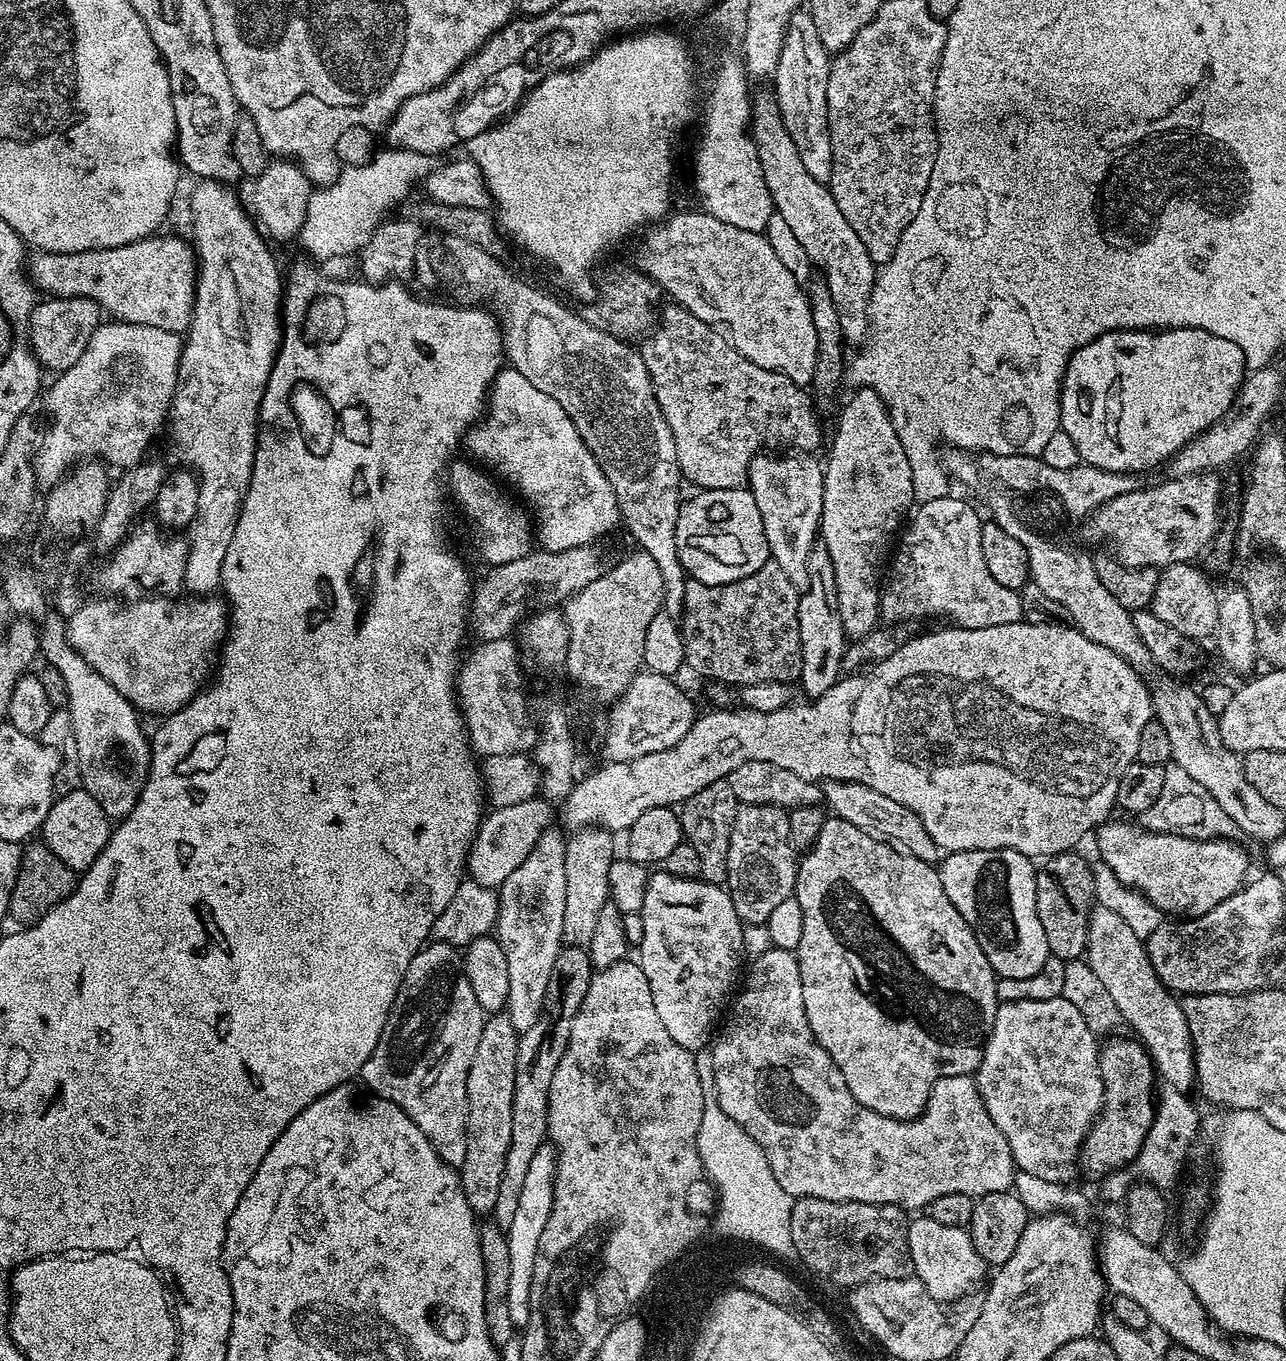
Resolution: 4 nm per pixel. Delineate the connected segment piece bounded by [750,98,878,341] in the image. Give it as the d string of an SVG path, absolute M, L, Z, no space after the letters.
M775 99L756 100L751 105L750 131L773 209L787 222L798 242L802 242L813 265L824 271L822 279L830 286L830 298L834 298L834 306L838 310L843 339L863 341L870 332L867 306L872 297L872 287L876 284L877 265L872 263L870 254L866 254L862 238L854 234L850 222L846 222L842 210L838 210L832 189L808 174L802 166L797 147L782 122Z

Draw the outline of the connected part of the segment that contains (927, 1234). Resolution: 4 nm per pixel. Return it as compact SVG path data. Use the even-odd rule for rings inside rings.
M927 1214L917 1216L920 1217L917 1220L915 1217L908 1225L910 1258L916 1279L923 1282L935 1300L951 1302L975 1293L978 1285L974 1283L974 1274L978 1270L976 1260L980 1255L974 1250L967 1228L942 1226L942 1222L934 1222Z

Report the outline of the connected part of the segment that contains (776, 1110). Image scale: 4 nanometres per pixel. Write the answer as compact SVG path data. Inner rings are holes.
M771 947L747 965L742 987L739 989L738 995L727 1013L726 1023L719 1029L710 1051L714 1062L714 1086L718 1086L718 1102L722 1106L722 1110L726 1110L726 1114L738 1126L742 1126L742 1130L746 1130L746 1134L750 1134L750 1138L754 1138L758 1142L758 1146L762 1146L762 1150L766 1154L766 1162L770 1162L770 1170L774 1170L774 1178L778 1178L778 1186L782 1186L782 1190L786 1190L786 1194L790 1194L793 1198L805 1196L806 1198L822 1198L830 1202L849 1200L867 1204L889 1204L905 1210L913 1210L912 1208L924 1210L927 1209L930 1202L934 1202L934 1198L942 1198L946 1194L966 1194L979 1198L991 1192L1007 1192L1015 1185L1018 1169L1010 1154L1010 1142L1006 1142L1006 1138L1002 1138L1002 1130L998 1130L998 1126L994 1126L994 1118L990 1118L972 1076L947 1076L934 1082L923 1114L914 1120L894 1120L886 1118L882 1114L874 1114L874 1110L862 1106L858 1102L858 1098L854 1098L854 1094L850 1094L850 1090L846 1086L846 1078L842 1078L842 1070L838 1070L838 1066L834 1066L830 1054L826 1054L826 1050L822 1050L822 1046L816 1041L810 1030L810 1022L806 1022L806 1006L802 1002L802 978L798 970L795 951Z

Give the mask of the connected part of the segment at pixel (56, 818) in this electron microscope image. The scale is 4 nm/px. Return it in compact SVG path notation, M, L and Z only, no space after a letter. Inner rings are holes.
M76 786L65 792L68 792L65 796L60 794L55 797L46 814L42 827L43 847L66 862L73 872L82 874L94 862L94 858L102 854L106 842L112 837L114 824L102 806L98 806L98 798L94 798L94 794L87 792L84 787Z

